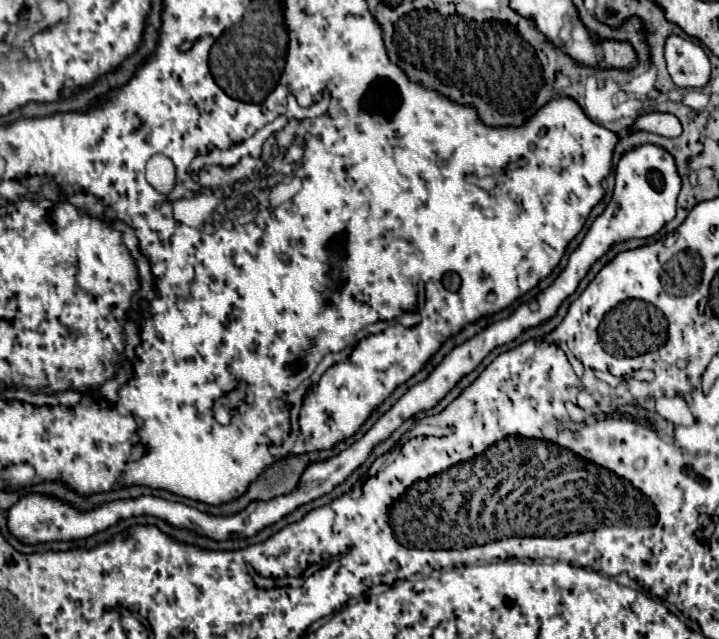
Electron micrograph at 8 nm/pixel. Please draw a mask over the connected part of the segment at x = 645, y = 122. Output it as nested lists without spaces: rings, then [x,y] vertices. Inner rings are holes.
[[[664,112],[642,114],[634,124],[634,132],[638,130],[646,130],[646,132],[660,134],[660,136],[680,136],[682,134],[682,126],[678,118],[672,114],[664,114]]]

